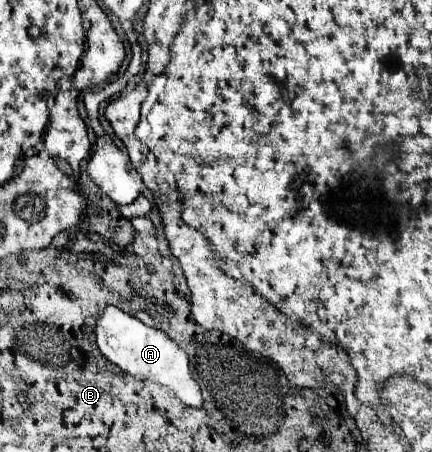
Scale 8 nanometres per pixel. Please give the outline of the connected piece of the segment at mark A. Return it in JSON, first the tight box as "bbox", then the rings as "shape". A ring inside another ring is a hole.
{"bbox":[95,306,203,408],"shape":[[[105,306],[103,314],[95,322],[95,342],[97,342],[97,348],[101,350],[101,354],[109,362],[119,366],[123,372],[169,388],[181,402],[185,402],[189,406],[195,406],[195,408],[203,406],[199,386],[191,378],[187,354],[165,332],[145,326],[141,320],[125,314],[123,310],[119,310],[115,306]]]}

